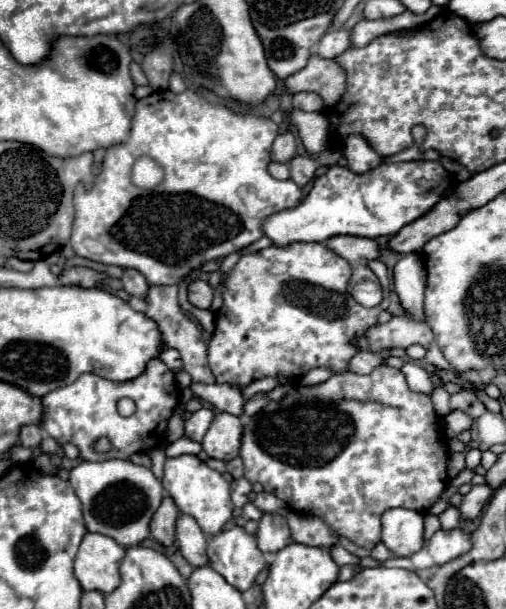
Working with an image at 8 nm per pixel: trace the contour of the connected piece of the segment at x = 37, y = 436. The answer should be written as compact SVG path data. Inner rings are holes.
M27 425L21 429L21 437L19 437L19 443L27 449L37 449L41 445L41 439L43 439L43 429L37 427L37 425Z

